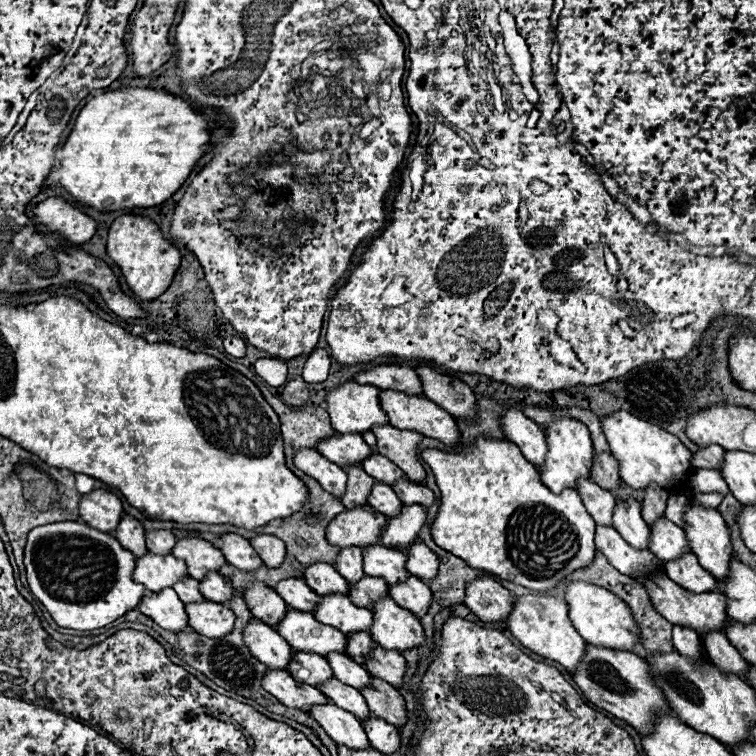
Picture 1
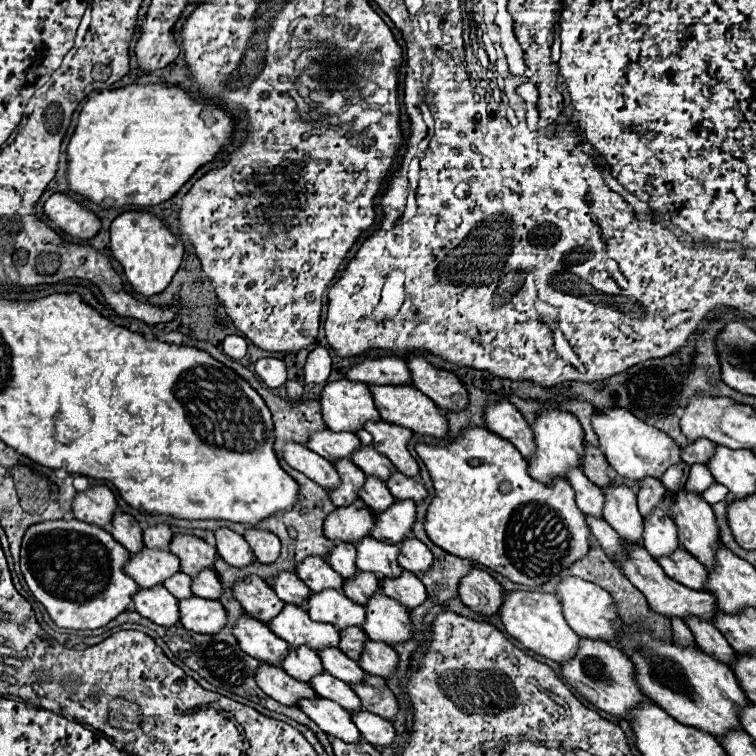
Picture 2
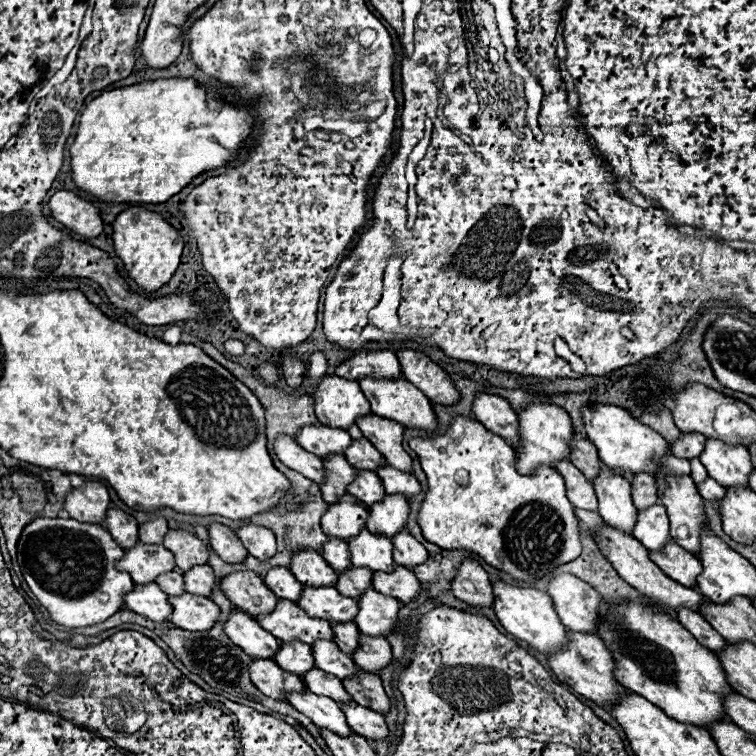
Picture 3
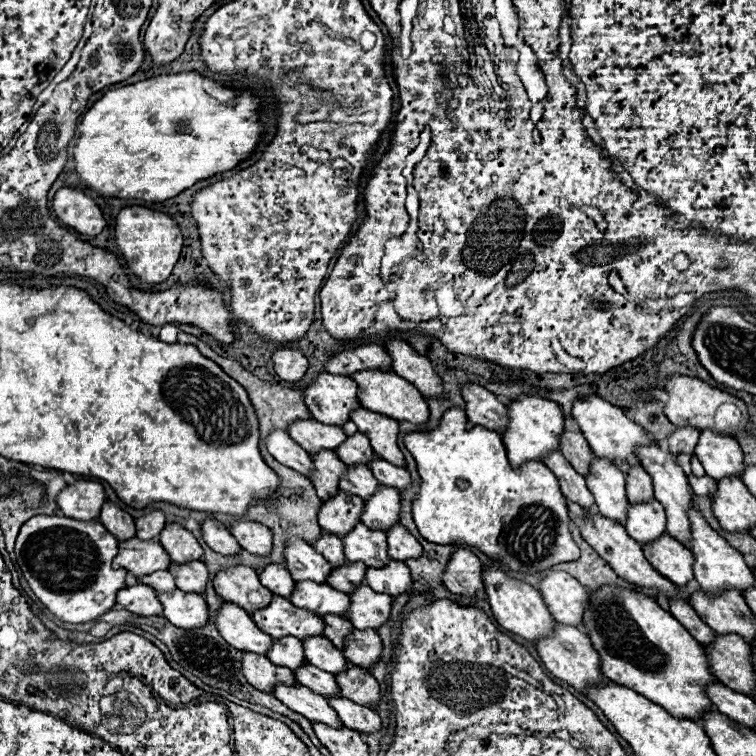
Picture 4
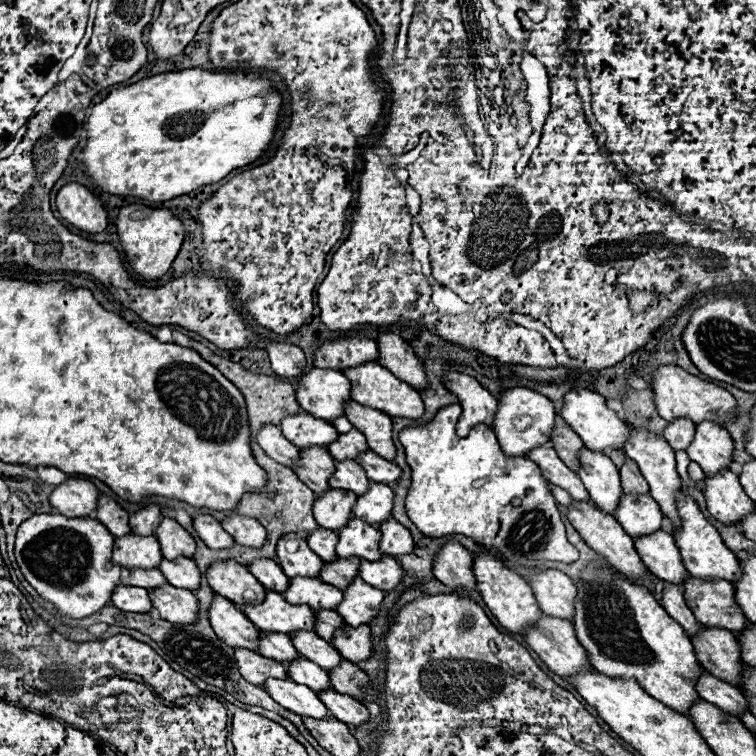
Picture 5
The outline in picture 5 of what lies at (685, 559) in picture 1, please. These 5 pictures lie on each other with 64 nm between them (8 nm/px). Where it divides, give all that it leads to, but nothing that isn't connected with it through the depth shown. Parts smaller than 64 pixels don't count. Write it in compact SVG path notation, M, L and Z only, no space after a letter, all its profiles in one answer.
M658 530L652 532L650 536L638 536L634 540L634 548L646 570L658 580L682 584L684 578L688 576L686 568L682 566L674 538L668 532Z

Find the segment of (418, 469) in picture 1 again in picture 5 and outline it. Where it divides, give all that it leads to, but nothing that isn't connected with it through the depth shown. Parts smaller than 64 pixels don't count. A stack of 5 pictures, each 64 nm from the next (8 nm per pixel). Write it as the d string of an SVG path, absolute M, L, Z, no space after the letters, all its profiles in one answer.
M346 400L344 404L344 416L352 422L356 430L360 430L366 436L368 448L376 452L378 456L386 460L394 460L396 448L392 442L392 422L390 416L386 416L380 410L362 406L354 400Z

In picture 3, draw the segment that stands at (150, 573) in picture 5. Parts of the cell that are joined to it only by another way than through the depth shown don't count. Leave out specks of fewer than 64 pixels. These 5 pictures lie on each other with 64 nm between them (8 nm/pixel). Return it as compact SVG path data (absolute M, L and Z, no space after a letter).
M166 572L166 574L158 576L154 580L154 584L158 584L160 590L166 592L166 594L170 594L170 596L184 594L184 580L182 580L180 572Z

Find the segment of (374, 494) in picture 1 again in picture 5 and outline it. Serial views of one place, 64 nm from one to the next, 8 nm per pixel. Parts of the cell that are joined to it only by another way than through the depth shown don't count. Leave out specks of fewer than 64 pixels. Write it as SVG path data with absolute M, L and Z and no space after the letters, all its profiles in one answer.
M336 460L336 470L330 476L330 488L344 488L352 490L354 494L366 492L370 480L362 468L354 460Z

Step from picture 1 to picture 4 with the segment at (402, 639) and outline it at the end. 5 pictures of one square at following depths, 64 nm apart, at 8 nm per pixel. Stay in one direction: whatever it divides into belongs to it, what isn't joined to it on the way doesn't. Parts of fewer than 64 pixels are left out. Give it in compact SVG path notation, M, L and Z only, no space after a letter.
M362 584L356 592L350 594L350 606L346 612L346 620L352 622L356 630L366 628L380 628L390 616L390 602L388 594L378 594L370 586Z

